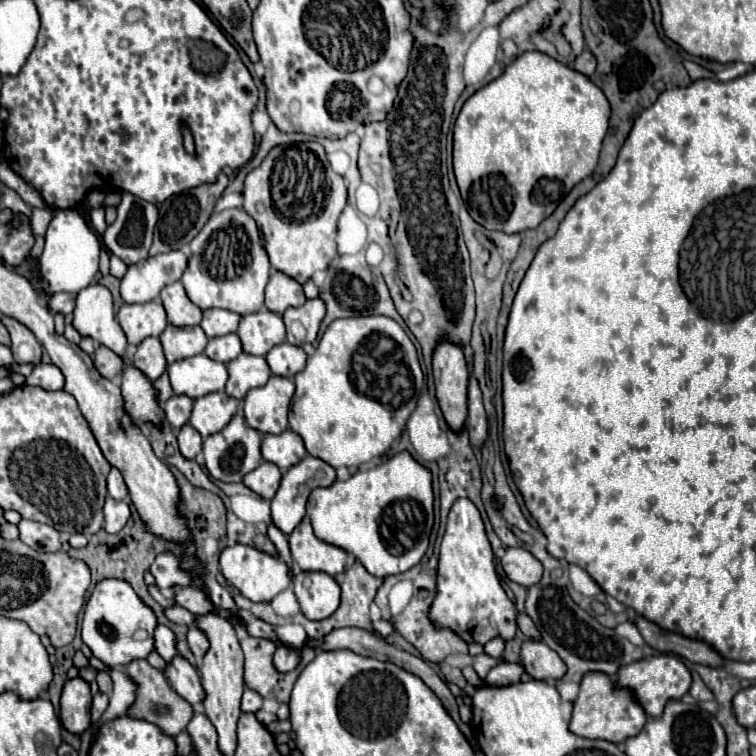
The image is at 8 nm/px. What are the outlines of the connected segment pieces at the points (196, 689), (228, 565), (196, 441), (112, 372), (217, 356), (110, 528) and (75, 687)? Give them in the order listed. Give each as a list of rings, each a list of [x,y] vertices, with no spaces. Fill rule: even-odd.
[[[177,655],[171,663],[167,663],[165,677],[171,687],[191,705],[199,705],[205,699],[205,689],[201,687],[199,671],[181,655]]]
[[[237,543],[233,547],[225,547],[221,551],[219,569],[221,569],[223,577],[241,591],[243,597],[247,597],[255,603],[269,603],[273,597],[277,597],[281,591],[285,591],[291,583],[291,575],[289,575],[285,561],[281,561],[279,557],[271,557],[263,551],[257,551],[255,547],[241,545],[241,543]]]
[[[183,425],[179,429],[177,439],[179,439],[179,451],[181,451],[181,455],[185,459],[195,459],[201,453],[203,439],[201,439],[201,435],[191,425]]]
[[[99,345],[99,347],[97,347],[93,359],[95,359],[97,371],[99,371],[103,377],[107,377],[107,379],[113,379],[113,377],[119,375],[121,369],[123,369],[123,359],[121,359],[117,353],[113,353],[109,347],[105,347],[105,345]]]
[[[235,333],[217,337],[217,339],[209,339],[209,345],[205,349],[205,355],[219,361],[219,363],[229,363],[231,359],[235,359],[241,353],[241,341]]]
[[[107,497],[105,507],[103,507],[103,515],[105,515],[103,529],[107,533],[119,533],[129,519],[129,505],[125,501],[115,501],[115,499]]]
[[[73,677],[65,683],[61,695],[61,723],[71,733],[83,733],[89,727],[91,687],[85,679]]]

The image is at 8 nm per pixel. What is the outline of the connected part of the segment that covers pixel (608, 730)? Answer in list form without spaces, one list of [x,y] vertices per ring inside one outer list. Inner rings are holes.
[[[587,673],[581,681],[579,697],[573,703],[573,717],[569,731],[585,739],[605,739],[615,745],[637,735],[645,725],[647,715],[637,705],[629,689],[615,689],[613,681],[605,673]]]

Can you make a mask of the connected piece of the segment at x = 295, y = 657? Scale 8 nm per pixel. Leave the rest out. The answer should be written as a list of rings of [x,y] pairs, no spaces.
[[[277,647],[273,665],[279,673],[289,673],[299,665],[299,653],[295,649],[289,649],[289,647]]]

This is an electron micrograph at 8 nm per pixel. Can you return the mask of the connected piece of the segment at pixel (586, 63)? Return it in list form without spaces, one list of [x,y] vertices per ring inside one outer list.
[[[591,51],[581,53],[581,55],[575,59],[573,69],[579,71],[579,73],[583,73],[583,75],[587,75],[587,77],[591,77],[593,71],[595,71],[595,57],[593,57],[593,53],[591,53]]]

